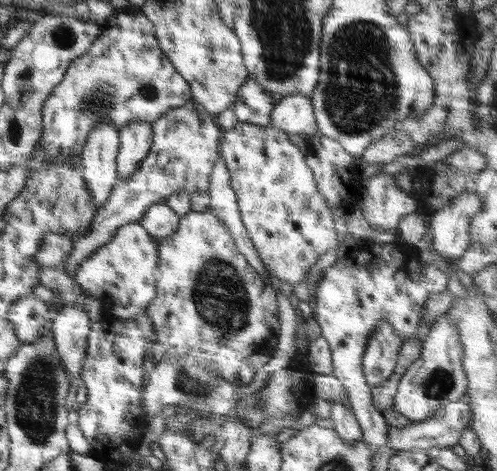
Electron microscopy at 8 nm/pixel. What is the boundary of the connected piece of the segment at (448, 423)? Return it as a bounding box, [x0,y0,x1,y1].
[387,395,472,455]

